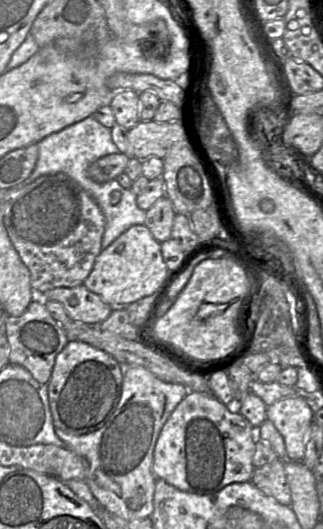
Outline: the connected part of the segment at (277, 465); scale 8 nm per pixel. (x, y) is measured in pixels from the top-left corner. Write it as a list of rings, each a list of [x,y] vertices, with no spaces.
[[[277,458],[271,463],[254,468],[251,482],[266,496],[285,506],[291,504],[291,493],[286,478],[285,461]]]

